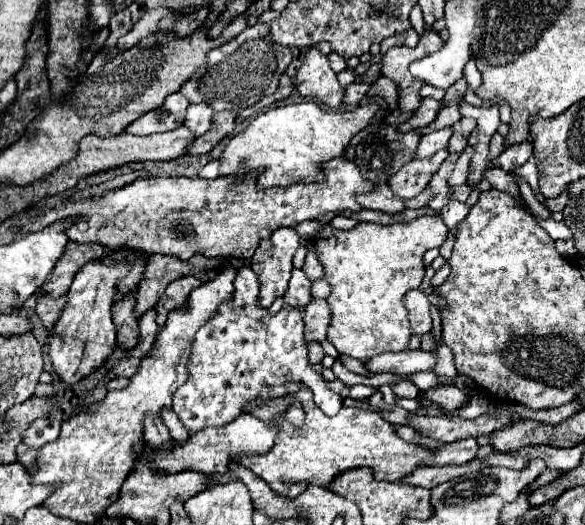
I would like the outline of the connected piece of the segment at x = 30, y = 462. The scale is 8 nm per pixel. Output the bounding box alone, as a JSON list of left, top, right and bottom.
[17,443,39,475]

